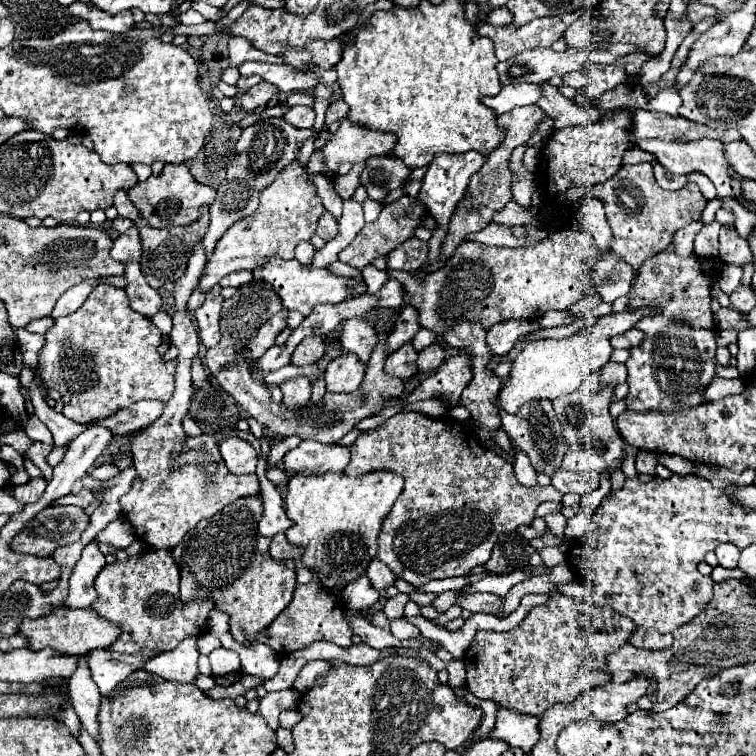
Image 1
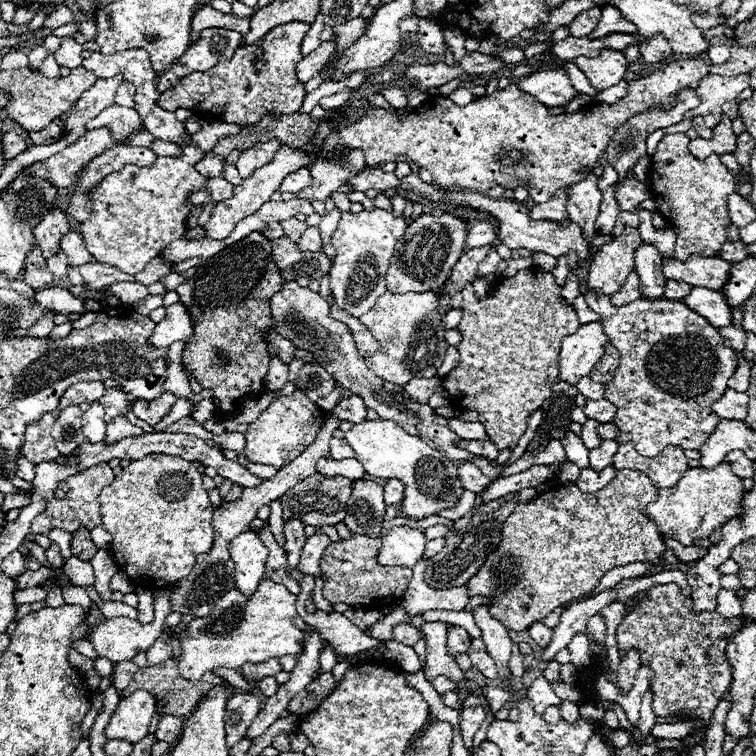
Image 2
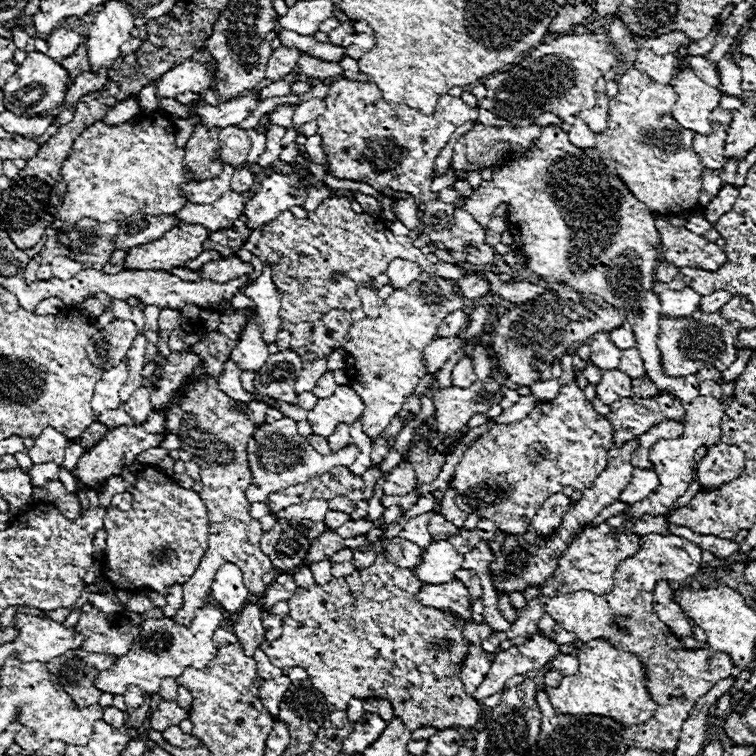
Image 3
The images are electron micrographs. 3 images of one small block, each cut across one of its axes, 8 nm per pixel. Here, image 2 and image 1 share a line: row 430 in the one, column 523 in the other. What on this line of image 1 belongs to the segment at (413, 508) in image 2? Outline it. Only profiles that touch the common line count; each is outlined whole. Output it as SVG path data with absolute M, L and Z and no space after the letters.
M654 308L640 310L640 312L624 310L618 314L608 314L608 316L602 316L594 326L590 326L590 330L582 328L572 338L564 338L564 340L548 338L548 340L528 342L520 350L520 354L514 358L510 378L502 386L502 390L496 398L496 408L504 410L508 414L518 414L520 406L530 400L556 400L564 394L578 390L582 374L600 370L610 360L610 354L612 354L610 338L620 332L630 330L640 320L640 316L646 316L648 312L654 312Z

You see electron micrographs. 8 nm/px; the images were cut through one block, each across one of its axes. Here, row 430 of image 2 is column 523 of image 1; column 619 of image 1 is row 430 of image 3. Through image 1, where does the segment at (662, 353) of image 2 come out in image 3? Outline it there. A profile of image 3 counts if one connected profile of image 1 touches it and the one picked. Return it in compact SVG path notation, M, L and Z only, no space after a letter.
M662 392L654 398L634 396L614 402L606 418L612 422L614 446L624 446L628 440L638 438L664 420L682 422L684 406L670 392Z

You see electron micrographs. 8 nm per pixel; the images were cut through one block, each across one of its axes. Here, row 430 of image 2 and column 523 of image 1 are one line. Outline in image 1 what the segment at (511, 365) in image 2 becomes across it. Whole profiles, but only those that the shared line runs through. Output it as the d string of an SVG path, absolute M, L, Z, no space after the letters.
M400 412L382 422L376 430L364 432L352 444L352 460L344 474L358 476L370 470L396 472L406 480L402 496L392 506L388 520L384 520L376 556L398 578L416 588L428 584L430 580L470 574L474 566L484 564L490 558L490 552L502 532L512 532L522 524L532 524L538 504L562 500L562 494L554 486L522 486L512 472L512 464L474 440L472 430L466 424L450 418L428 418L418 412Z

